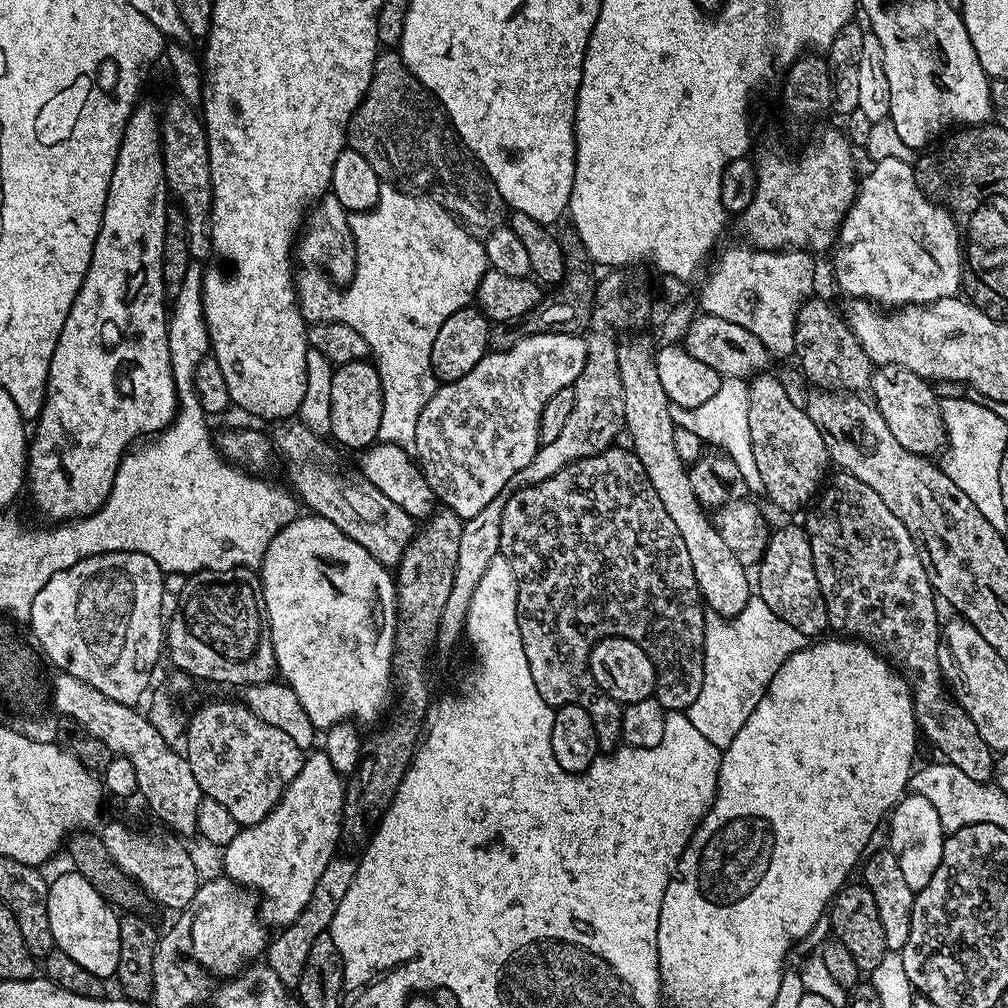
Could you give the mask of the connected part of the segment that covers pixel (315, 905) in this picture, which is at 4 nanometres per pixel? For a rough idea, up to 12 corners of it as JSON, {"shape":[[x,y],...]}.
{"shape":[[334,858],[310,902],[265,951],[290,990],[354,882],[357,861]]}

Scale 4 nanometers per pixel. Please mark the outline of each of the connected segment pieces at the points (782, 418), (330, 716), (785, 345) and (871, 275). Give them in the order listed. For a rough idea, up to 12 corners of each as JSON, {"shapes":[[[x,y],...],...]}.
{"shapes":[[[770,372],[747,426],[769,498],[807,505],[830,461],[807,411]],[[300,514],[258,565],[317,730],[394,696],[393,573]],[[728,248],[707,315],[746,326],[769,357],[796,351],[813,253]],[[896,156],[859,181],[831,256],[845,297],[962,288],[961,229]]]}

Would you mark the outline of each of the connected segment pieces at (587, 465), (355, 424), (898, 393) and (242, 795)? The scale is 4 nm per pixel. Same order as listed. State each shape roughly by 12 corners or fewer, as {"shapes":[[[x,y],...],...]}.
{"shapes":[[[605,448],[504,500],[500,555],[538,694],[596,747],[594,682],[630,638],[654,699],[704,677],[706,605],[636,453]],[[375,363],[333,371],[331,439],[377,443],[382,386]],[[893,364],[870,392],[890,434],[931,457],[946,444],[935,387]],[[243,702],[186,724],[205,797],[247,826],[294,782],[305,749]]]}

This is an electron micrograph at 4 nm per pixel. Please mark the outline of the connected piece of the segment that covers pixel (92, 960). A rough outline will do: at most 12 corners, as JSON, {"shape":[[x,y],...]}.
{"shape":[[82,874],[48,886],[50,934],[74,962],[118,970],[120,916]]}

